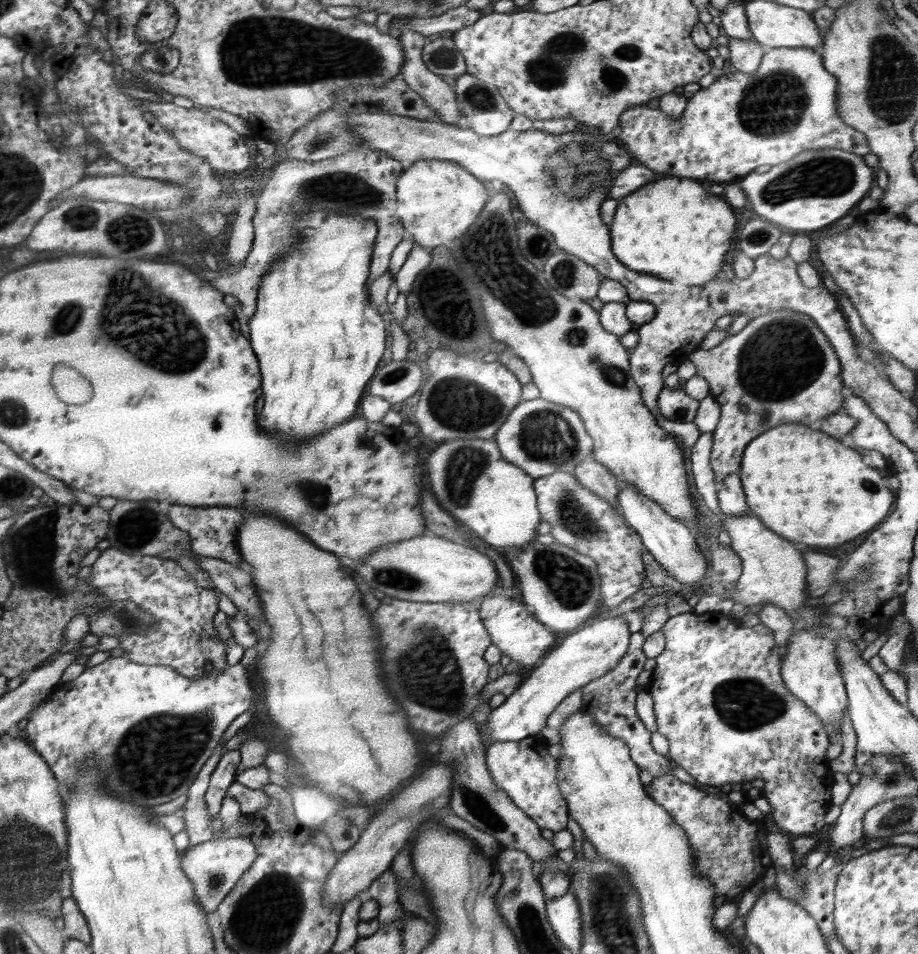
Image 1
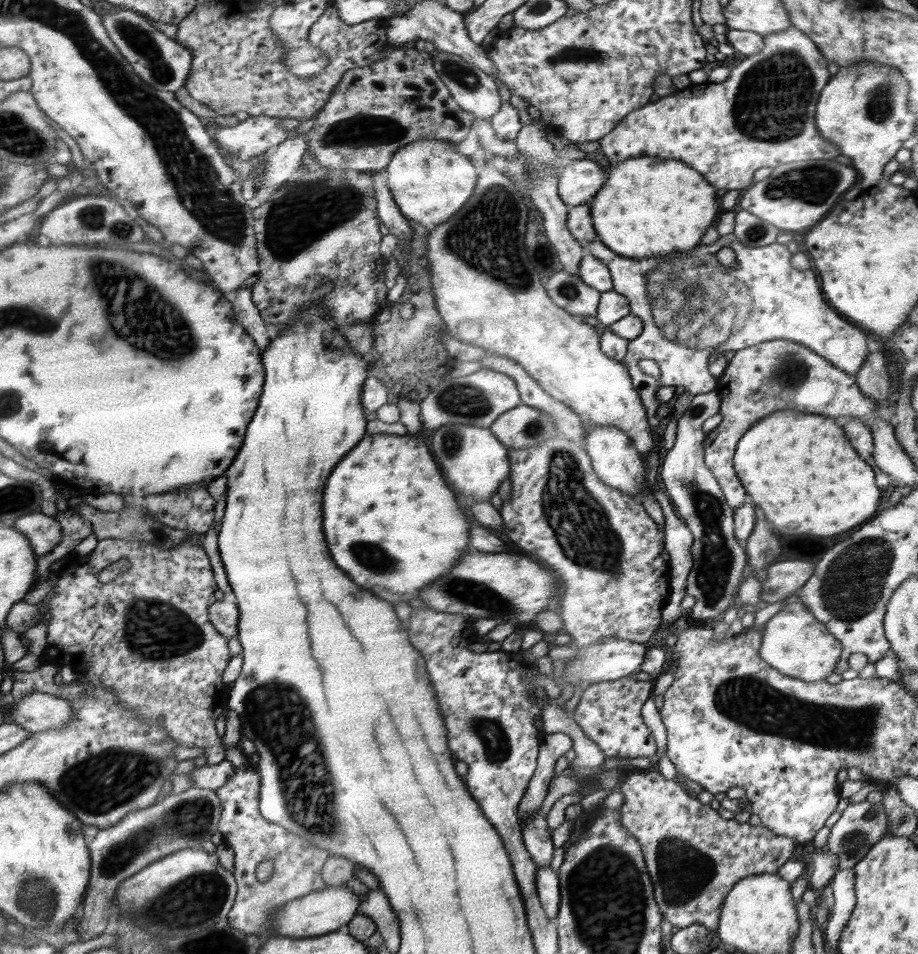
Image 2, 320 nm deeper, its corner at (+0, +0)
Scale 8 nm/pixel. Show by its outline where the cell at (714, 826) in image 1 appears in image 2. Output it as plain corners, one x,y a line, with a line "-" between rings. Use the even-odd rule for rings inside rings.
643,770
625,777
618,786
624,795
624,804
619,808
621,823
639,842
648,874
652,879
655,901
664,919
675,929
691,924
701,924
711,932
716,932
722,903
734,884
749,876
774,874
794,854
798,843
787,836
780,836
766,825
750,825
735,819
726,820
712,809
688,794
679,780
666,780
660,772

